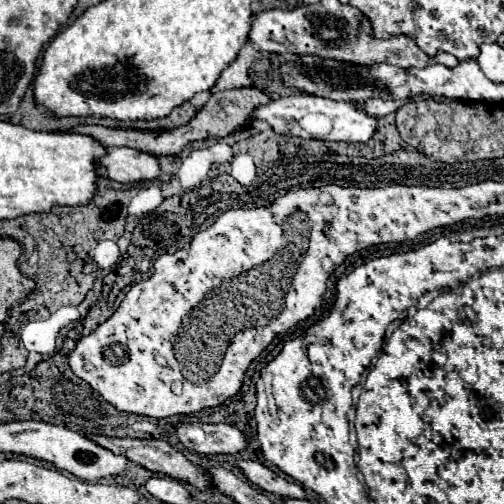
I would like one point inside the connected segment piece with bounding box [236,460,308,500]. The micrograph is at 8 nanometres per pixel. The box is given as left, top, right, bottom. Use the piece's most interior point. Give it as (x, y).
(258, 474)

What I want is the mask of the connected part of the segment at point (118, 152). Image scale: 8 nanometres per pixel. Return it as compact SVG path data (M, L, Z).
M106 148L106 154L98 160L98 168L106 172L110 180L122 184L134 184L142 180L154 180L160 174L158 158L134 148Z

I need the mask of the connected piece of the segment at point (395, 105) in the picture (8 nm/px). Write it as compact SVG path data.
M366 100L366 102L362 102L362 106L368 114L380 118L380 116L386 116L386 114L398 110L404 102L408 102L408 100Z

